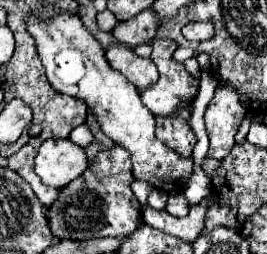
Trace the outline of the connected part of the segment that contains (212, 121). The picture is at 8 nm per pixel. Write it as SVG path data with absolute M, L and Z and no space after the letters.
M226 86L216 88L214 98L204 114L206 130L210 136L208 158L222 160L224 156L230 154L232 146L236 144L234 136L246 112L248 110L244 110L240 102L240 94L236 94L236 90L230 90Z

